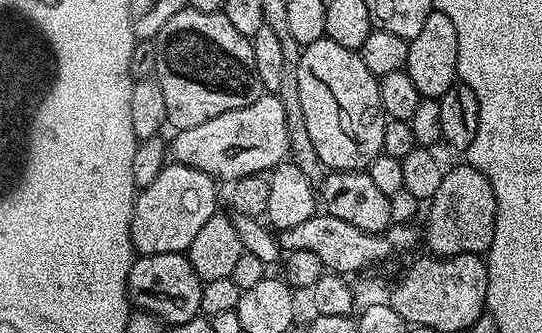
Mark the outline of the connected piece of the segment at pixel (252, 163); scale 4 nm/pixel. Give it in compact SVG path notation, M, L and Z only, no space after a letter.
M275 94L261 95L249 106L217 114L200 126L180 129L174 135L169 142L170 157L178 164L209 173L221 182L266 173L282 163L290 151L288 119L285 118L284 104Z

